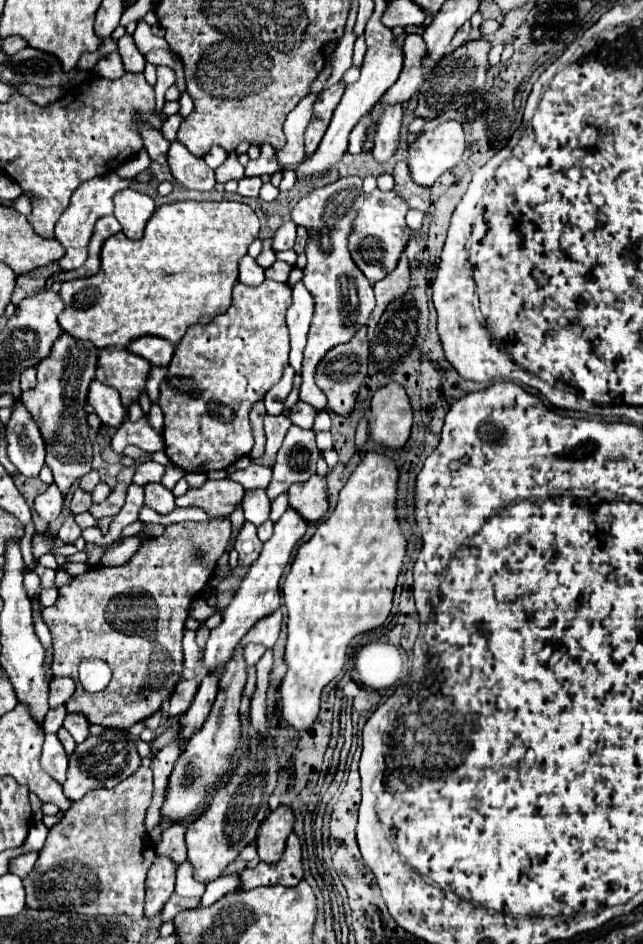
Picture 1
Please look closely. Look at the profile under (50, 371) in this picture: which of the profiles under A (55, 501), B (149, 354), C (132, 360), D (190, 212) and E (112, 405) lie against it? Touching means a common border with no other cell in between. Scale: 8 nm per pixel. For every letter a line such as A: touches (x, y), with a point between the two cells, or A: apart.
A: touches (59, 488)
B: apart
C: touches (96, 364)
D: touches (81, 340)
E: touches (88, 391)

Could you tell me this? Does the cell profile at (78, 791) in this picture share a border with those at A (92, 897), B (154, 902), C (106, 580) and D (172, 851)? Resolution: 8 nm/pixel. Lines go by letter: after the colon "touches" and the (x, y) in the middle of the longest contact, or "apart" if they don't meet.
A: touches (105, 787)
B: apart
C: touches (117, 728)
D: apart

